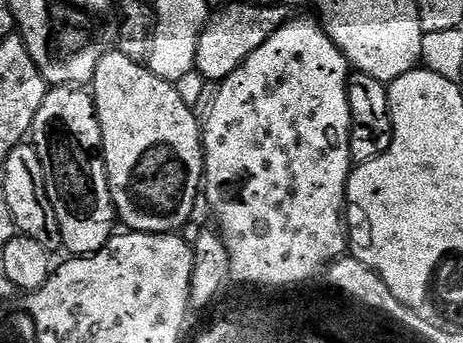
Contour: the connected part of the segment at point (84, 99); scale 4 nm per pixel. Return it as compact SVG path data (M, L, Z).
M75 85L52 86L43 99L43 107L39 107L39 115L35 115L31 143L36 147L39 159L43 159L47 199L50 209L57 216L64 252L74 257L89 257L99 252L114 236L115 210L105 170L105 157L101 154L101 128L92 92Z

